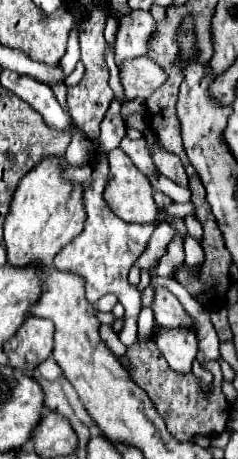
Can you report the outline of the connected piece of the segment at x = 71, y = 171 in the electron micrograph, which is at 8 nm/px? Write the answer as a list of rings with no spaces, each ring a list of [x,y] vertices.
[[[96,152],[86,166],[72,166],[66,164],[64,178],[66,182],[78,184],[82,188],[82,198],[84,198],[84,212],[86,212],[86,222],[84,230],[68,244],[64,246],[56,258],[54,266],[60,270],[72,270],[80,274],[86,280],[86,298],[88,302],[98,302],[104,294],[116,294],[120,304],[124,306],[124,326],[118,332],[118,338],[124,346],[132,346],[136,342],[136,320],[140,314],[140,292],[138,288],[132,288],[128,284],[128,270],[132,268],[134,260],[144,252],[144,246],[148,244],[148,238],[154,232],[152,224],[126,224],[120,220],[112,210],[108,210],[108,204],[102,198],[102,188],[108,180],[108,160],[106,154]]]

